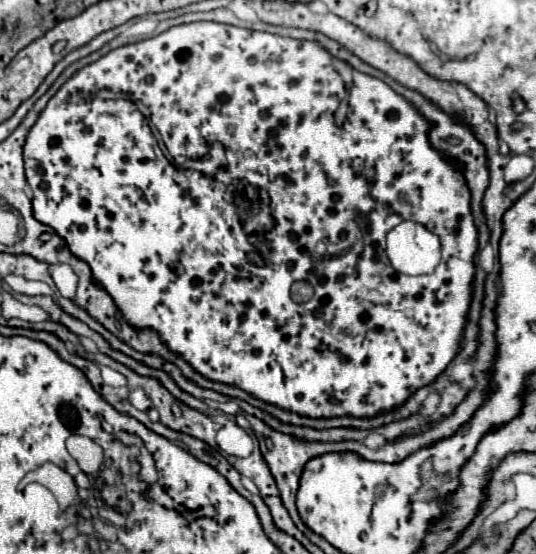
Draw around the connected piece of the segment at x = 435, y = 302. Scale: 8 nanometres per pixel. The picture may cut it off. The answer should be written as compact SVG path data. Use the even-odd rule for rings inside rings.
M200 21L200 23L188 23L172 27L152 39L144 39L138 43L122 45L118 49L112 49L98 61L82 67L76 75L72 75L58 93L48 101L46 109L40 113L38 121L30 129L24 145L24 169L26 181L34 191L32 209L34 219L50 225L56 235L60 235L74 257L82 259L92 267L92 281L98 283L116 303L122 317L128 321L134 329L154 329L162 343L172 351L178 353L186 363L192 365L194 371L198 371L202 377L214 381L214 383L226 383L232 387L238 387L252 397L276 405L280 409L298 413L302 417L312 419L332 419L332 417L376 417L378 413L392 411L406 403L410 395L414 395L420 387L426 387L436 381L438 375L434 375L436 365L442 361L452 361L462 347L464 339L464 327L468 323L468 311L472 303L472 281L476 275L474 255L478 253L478 229L474 225L472 217L472 195L464 179L464 167L456 159L446 159L442 151L434 149L430 145L430 129L434 125L402 95L398 95L390 85L382 83L380 79L352 71L352 81L346 83L340 75L338 67L334 65L334 57L316 41L300 41L290 37L280 37L272 33L262 31L250 31L234 25L224 23L212 23L212 21ZM94 89L108 89L108 91L122 91L126 95L144 95L148 107L152 105L152 111L168 111L168 113L182 113L182 119L190 121L202 121L200 133L204 135L204 141L220 141L226 149L226 167L218 169L214 175L206 177L200 171L190 169L176 169L172 171L172 165L164 153L160 151L156 139L150 133L147 119L138 111L134 101L130 99L94 99L92 103L86 103L84 99L80 103L72 103L72 95L88 95L86 91ZM348 99L348 115L342 125L336 125L336 111L340 103ZM406 157L416 157L416 165L410 165ZM248 187L256 189L268 189L270 193L270 205L274 211L276 227L272 233L266 235L266 243L270 247L270 261L266 267L262 265L248 265L248 251L254 251L254 247L248 243L248 237L242 229L242 221L236 213L236 195L242 195ZM398 193L406 193L406 201L412 209L398 207ZM400 221L414 221L424 225L428 231L438 233L442 241L442 261L436 267L432 275L402 275L398 273L388 257L386 257L386 237L368 237L368 235L388 235ZM318 241L324 241L328 245L328 253L318 259L314 253L314 247ZM298 279L306 279L314 287L314 295L310 303L294 303L290 299L290 285Z

